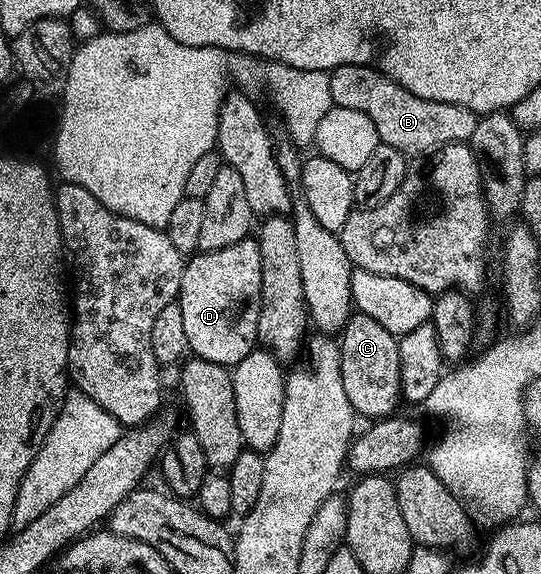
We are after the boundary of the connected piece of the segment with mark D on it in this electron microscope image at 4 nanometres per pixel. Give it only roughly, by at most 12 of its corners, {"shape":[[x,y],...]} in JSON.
{"shape":[[260,245],[185,260],[190,351],[232,369],[256,350]]}

